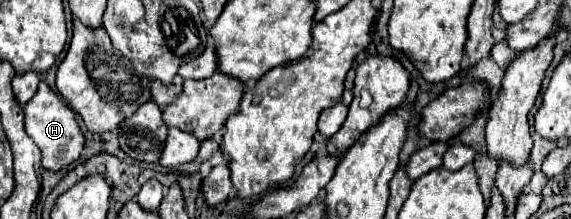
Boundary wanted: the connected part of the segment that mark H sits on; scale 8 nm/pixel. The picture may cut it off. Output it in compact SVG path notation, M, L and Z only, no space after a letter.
M40 81L36 95L24 105L24 125L26 125L26 133L34 139L34 143L42 151L40 165L48 171L60 171L68 167L80 157L84 149L86 137L76 123L74 111L46 85L46 81Z

